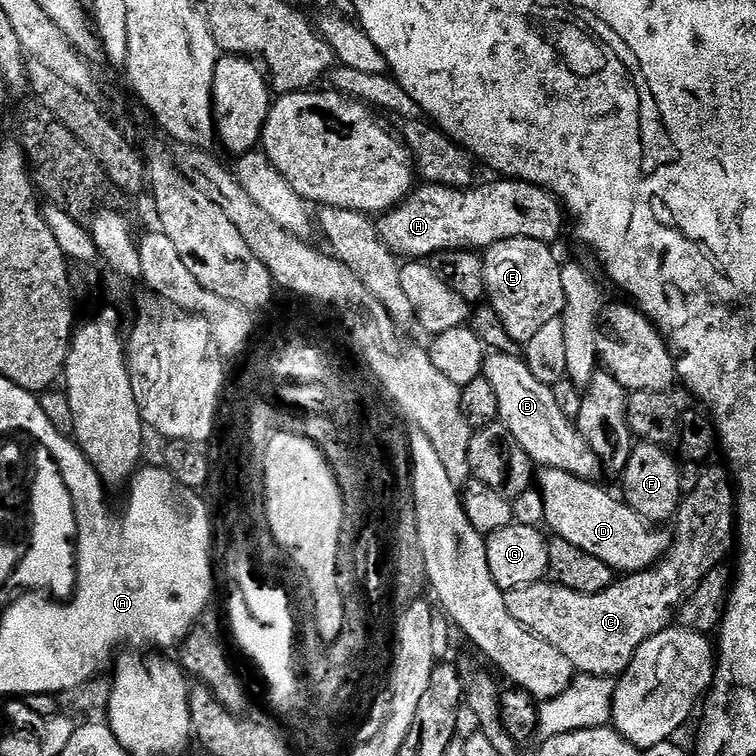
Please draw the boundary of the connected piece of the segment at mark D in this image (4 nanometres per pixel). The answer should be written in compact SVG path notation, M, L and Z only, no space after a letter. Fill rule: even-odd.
M544 468L541 473L538 491L544 500L544 520L566 542L574 542L620 574L651 568L668 551L669 533L659 532L655 523L643 520L623 499L615 500L606 489L592 484L596 482L557 468Z

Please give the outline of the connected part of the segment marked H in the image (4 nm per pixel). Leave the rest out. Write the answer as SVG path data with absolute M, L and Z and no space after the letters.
M500 178L497 181L497 184L477 183L466 189L442 188L439 184L429 183L413 187L401 204L379 217L378 227L385 246L400 258L427 258L435 252L445 252L451 248L487 250L490 246L510 238L530 238L534 242L555 245L555 240L564 232L564 220L566 224L564 205L558 197L553 192L547 192L525 180Z

